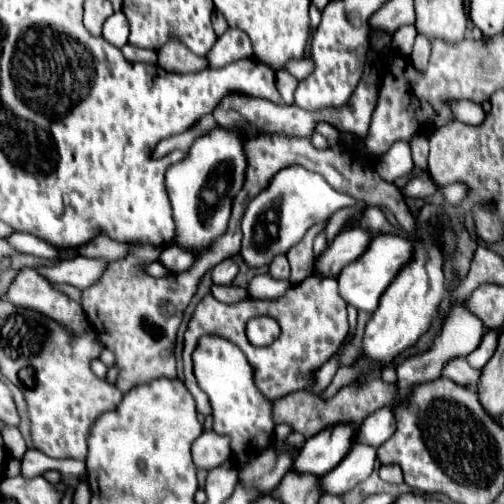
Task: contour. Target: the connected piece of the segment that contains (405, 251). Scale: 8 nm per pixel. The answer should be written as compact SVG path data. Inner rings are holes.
M381 234L371 242L367 252L359 260L355 260L343 268L343 272L337 278L339 280L339 294L343 296L345 302L353 304L357 310L375 312L379 306L381 294L395 280L399 270L405 264L409 264L411 258L413 258L413 242L411 240L407 240L399 234Z

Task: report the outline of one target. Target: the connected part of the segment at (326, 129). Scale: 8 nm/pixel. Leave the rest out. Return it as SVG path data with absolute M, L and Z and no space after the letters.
M325 122L317 124L317 132L321 133L327 139L330 148L336 146L340 142L339 131Z

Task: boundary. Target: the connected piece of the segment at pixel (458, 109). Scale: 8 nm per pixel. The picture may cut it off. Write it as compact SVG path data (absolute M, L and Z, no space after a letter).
M469 100L453 102L451 110L455 112L457 120L461 120L463 124L469 124L469 126L477 126L477 124L481 124L485 120L483 108L479 104L475 104L475 102L469 102Z

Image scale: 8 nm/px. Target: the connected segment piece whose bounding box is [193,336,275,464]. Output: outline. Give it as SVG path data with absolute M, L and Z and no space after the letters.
M203 336L197 350L193 352L195 376L201 390L209 396L213 406L213 430L217 434L231 436L231 450L239 464L247 464L269 448L273 440L273 402L267 400L253 382L253 368L249 366L243 352L219 336Z

